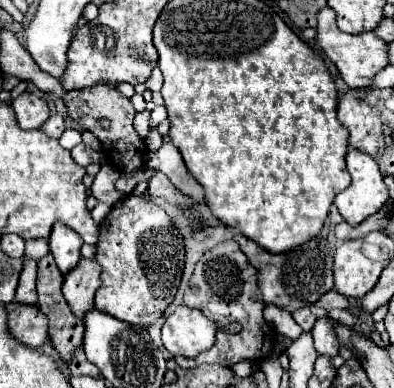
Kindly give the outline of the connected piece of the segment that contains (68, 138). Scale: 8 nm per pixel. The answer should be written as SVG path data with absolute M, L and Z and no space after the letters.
M68 128L62 136L60 136L60 144L64 146L64 148L68 148L68 150L72 150L76 144L80 144L82 142L82 136L80 136L80 132L78 130L74 130L74 128Z

